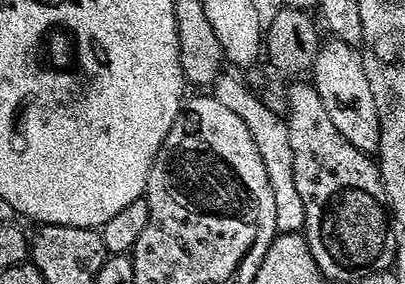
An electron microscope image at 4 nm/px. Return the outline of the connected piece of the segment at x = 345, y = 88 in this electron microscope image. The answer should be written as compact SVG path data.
M323 40L314 60L312 84L336 131L340 131L340 135L344 135L344 139L348 139L352 147L361 149L367 155L373 154L380 143L380 119L376 111L376 99L372 99L372 87L368 87L368 75L366 68L362 66L359 50L346 41Z

